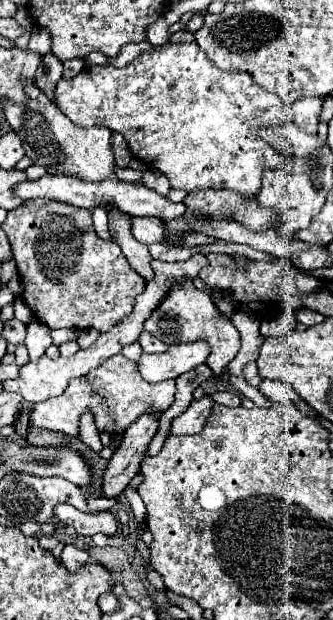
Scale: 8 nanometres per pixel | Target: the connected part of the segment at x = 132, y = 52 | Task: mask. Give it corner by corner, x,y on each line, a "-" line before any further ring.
145,41
145,43
137,43
137,45
127,45
127,47
121,49
121,53
119,53
115,59
111,59
111,63
113,63
115,67
125,67
125,65
133,63
141,53
155,51
155,49
157,49
157,47
151,45
149,41

